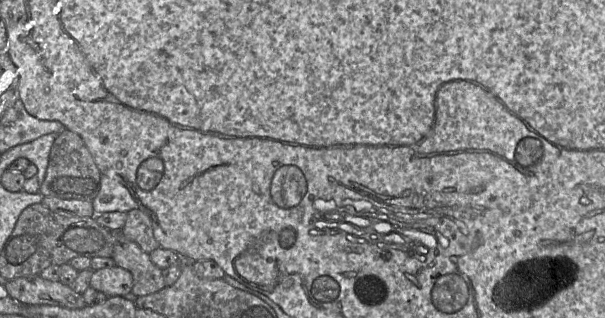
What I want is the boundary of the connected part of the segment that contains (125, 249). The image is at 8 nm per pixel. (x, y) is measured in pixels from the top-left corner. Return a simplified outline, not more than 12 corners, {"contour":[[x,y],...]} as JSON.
{"contour":[[113,232],[112,259],[133,276],[131,293],[166,286],[147,252]]}

